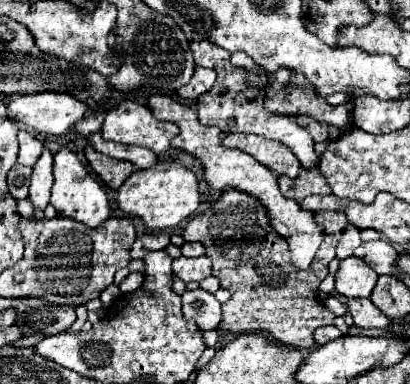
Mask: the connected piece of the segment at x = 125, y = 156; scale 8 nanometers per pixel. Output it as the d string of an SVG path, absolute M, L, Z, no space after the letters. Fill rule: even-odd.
M90 133L86 139L90 141L90 145L96 151L100 151L104 155L110 155L114 159L120 159L120 161L130 161L136 169L146 169L146 167L152 167L154 163L158 163L158 157L150 149L122 147L122 143L114 143L114 141L102 139L100 133Z

